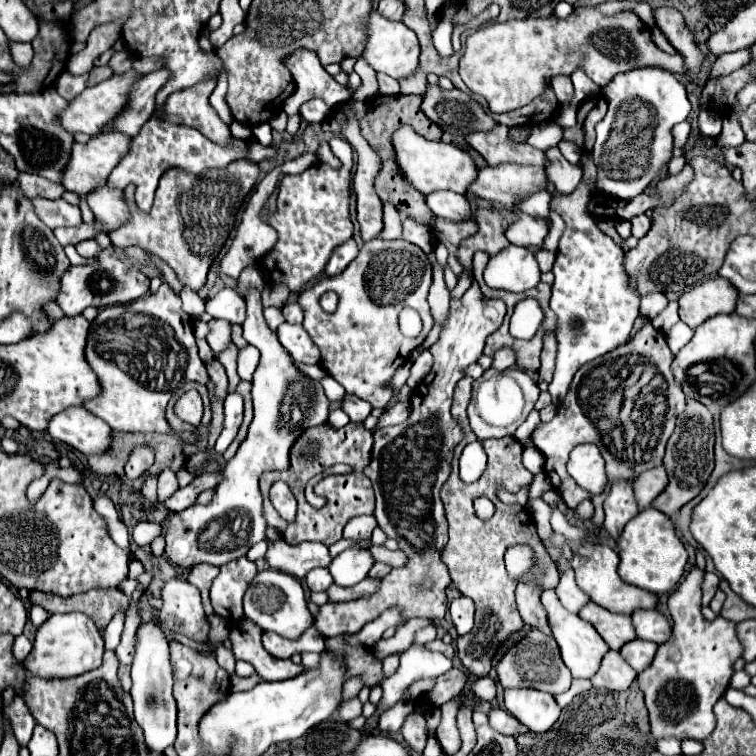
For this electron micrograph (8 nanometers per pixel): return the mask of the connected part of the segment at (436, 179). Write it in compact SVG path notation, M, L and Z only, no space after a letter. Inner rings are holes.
M402 125L392 135L392 143L394 143L394 151L396 151L396 161L400 165L400 173L418 191L424 191L426 195L432 191L440 191L440 189L450 189L454 193L466 195L470 183L476 181L478 167L476 167L474 159L466 151L458 149L456 145L448 145L444 141L428 141L408 125Z

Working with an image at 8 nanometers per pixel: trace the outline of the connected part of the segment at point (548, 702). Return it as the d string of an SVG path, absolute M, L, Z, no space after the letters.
M510 689L504 693L504 703L508 713L532 733L546 733L562 711L552 695L536 689Z

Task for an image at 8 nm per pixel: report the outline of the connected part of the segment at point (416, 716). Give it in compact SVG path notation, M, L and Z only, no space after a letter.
M410 713L402 725L402 735L404 735L406 743L410 745L410 749L420 755L426 747L426 739L428 739L426 717L420 713Z

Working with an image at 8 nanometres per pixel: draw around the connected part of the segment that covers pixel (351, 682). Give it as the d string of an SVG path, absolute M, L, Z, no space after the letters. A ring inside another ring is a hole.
M348 679L344 683L344 689L342 689L342 701L348 701L348 699L356 697L362 687L364 687L364 683L360 679Z

